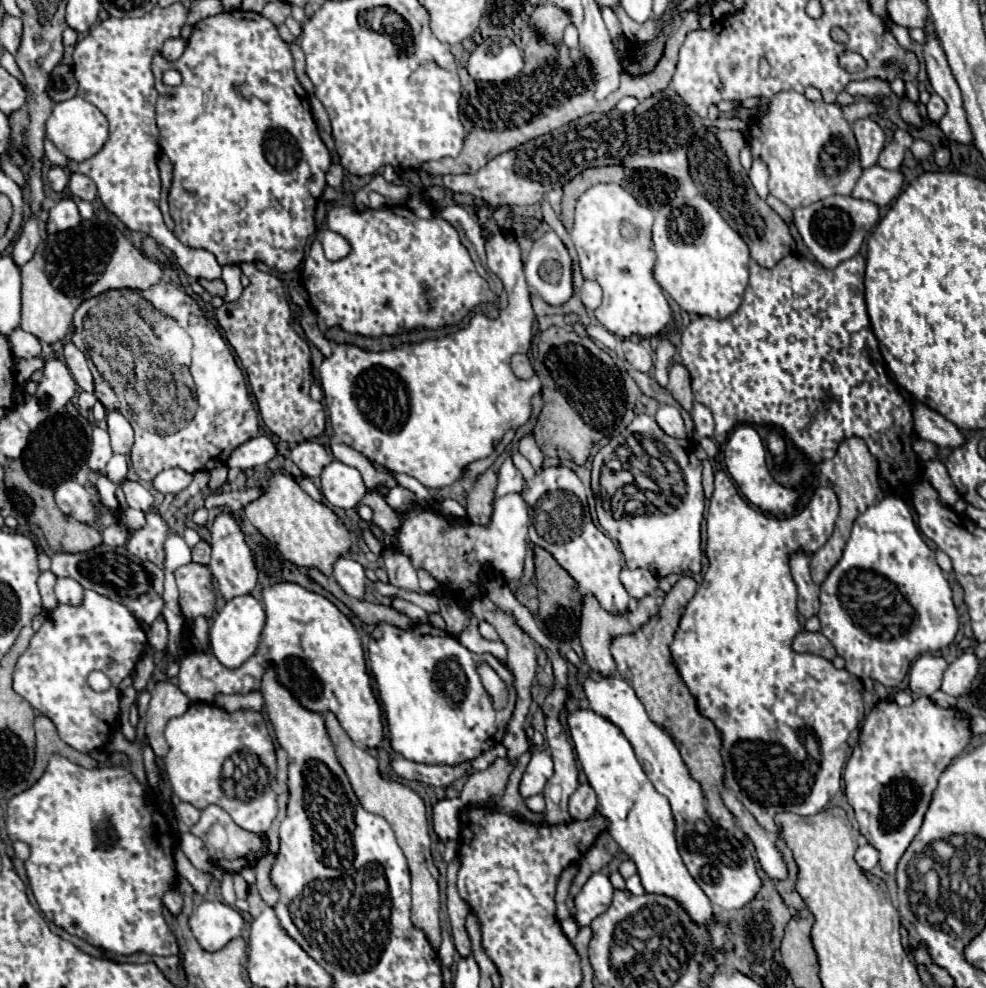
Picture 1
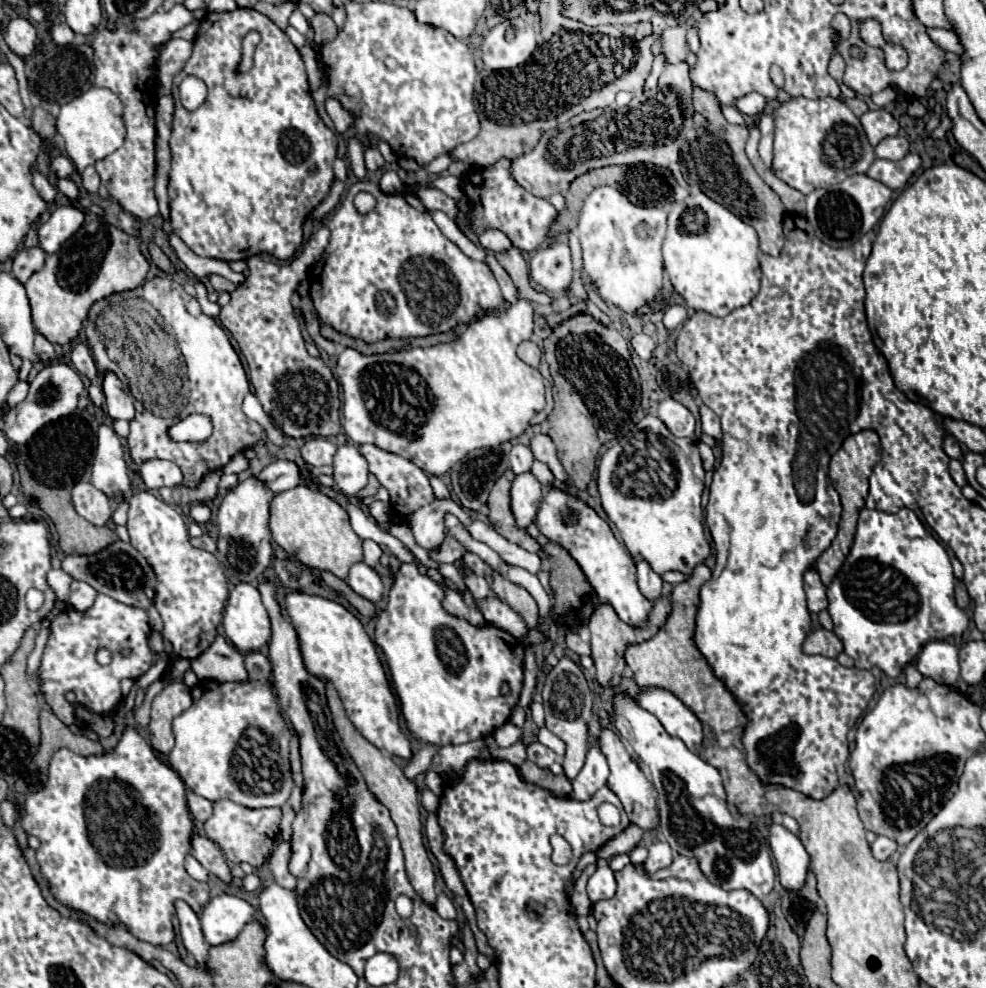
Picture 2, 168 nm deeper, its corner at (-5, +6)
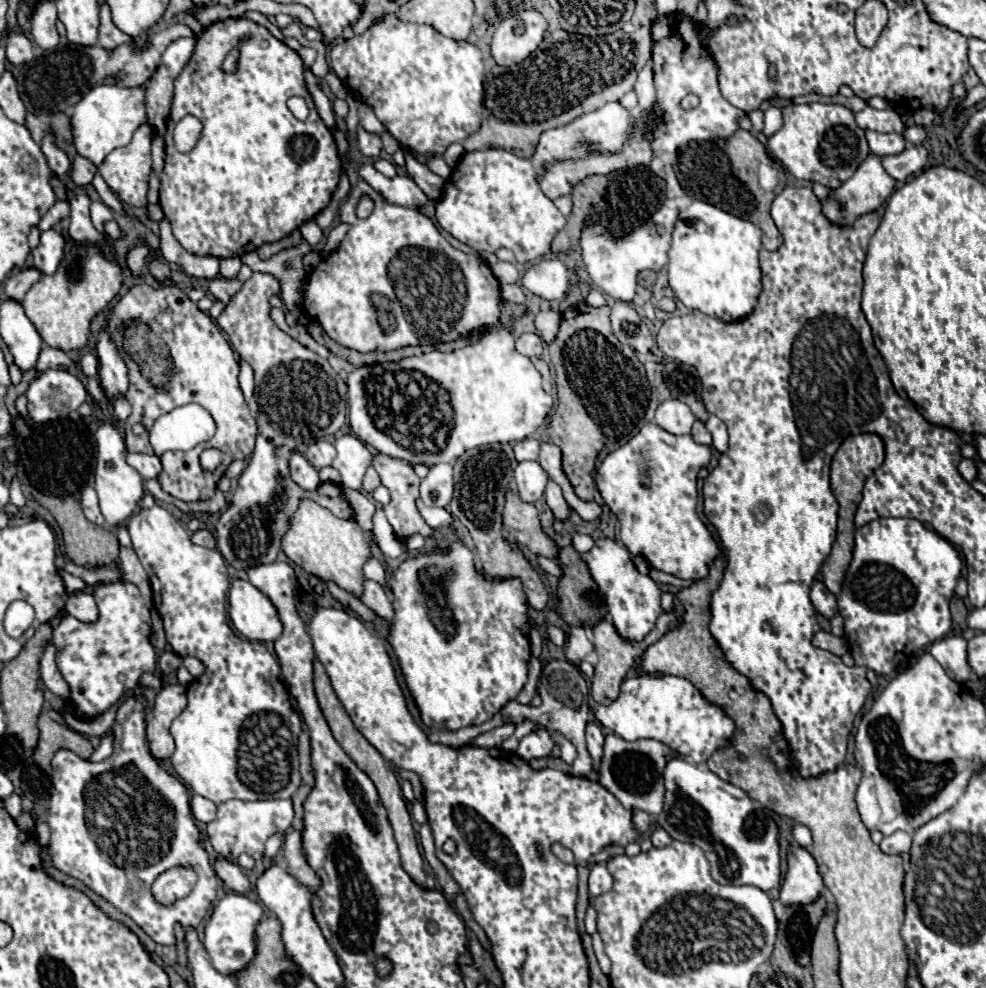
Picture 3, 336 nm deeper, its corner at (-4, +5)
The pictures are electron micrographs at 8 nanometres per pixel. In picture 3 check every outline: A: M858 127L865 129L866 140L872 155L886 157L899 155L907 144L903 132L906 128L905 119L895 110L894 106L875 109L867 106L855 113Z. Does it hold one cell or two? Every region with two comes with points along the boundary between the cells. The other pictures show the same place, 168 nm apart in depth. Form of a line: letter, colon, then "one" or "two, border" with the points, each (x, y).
A: two, border (865, 130), (898, 132), (902, 134)

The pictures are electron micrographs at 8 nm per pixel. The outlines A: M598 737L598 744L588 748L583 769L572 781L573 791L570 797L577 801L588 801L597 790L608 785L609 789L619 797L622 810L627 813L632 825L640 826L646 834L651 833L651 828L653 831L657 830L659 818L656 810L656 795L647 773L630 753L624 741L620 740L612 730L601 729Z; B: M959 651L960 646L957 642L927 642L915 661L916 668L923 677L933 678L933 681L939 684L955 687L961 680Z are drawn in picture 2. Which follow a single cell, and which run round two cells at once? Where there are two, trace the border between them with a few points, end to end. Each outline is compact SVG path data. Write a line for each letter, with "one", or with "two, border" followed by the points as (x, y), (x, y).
A: two, border (598, 744), (608, 764), (608, 784)
B: one

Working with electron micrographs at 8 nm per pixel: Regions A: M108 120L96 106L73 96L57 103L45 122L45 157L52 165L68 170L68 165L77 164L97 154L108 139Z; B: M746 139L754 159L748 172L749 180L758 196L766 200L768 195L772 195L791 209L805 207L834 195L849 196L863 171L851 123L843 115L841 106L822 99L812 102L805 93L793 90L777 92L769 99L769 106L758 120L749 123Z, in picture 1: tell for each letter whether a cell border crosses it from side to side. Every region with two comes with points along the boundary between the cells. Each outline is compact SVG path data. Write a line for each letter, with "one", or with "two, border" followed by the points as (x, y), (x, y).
A: two, border (45, 139), (48, 139), (72, 163)
B: two, border (754, 159), (758, 158), (767, 169), (768, 178), (766, 185), (769, 194)

